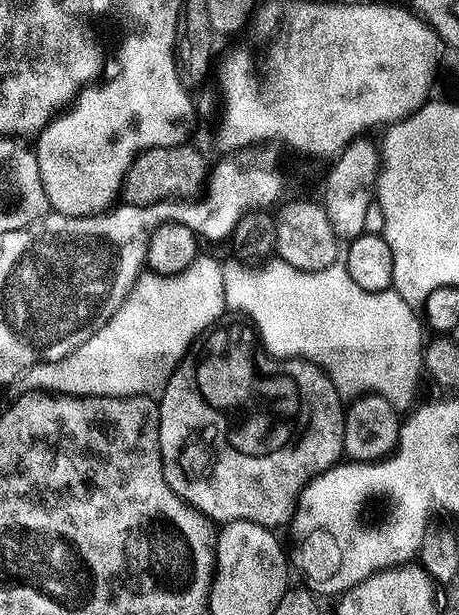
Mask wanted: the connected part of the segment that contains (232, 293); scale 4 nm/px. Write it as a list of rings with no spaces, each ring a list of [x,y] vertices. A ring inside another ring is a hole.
[[[279,257],[269,258],[263,263],[235,260],[222,265],[224,306],[229,312],[239,313],[250,320],[269,353],[277,359],[305,359],[322,368],[341,400],[351,401],[361,395],[381,395],[401,408],[411,405],[416,397],[416,386],[420,383],[420,373],[422,377],[425,328],[421,316],[413,307],[406,305],[406,301],[402,301],[399,293],[391,289],[361,289],[342,261],[331,263],[326,269],[310,271],[296,269]]]

